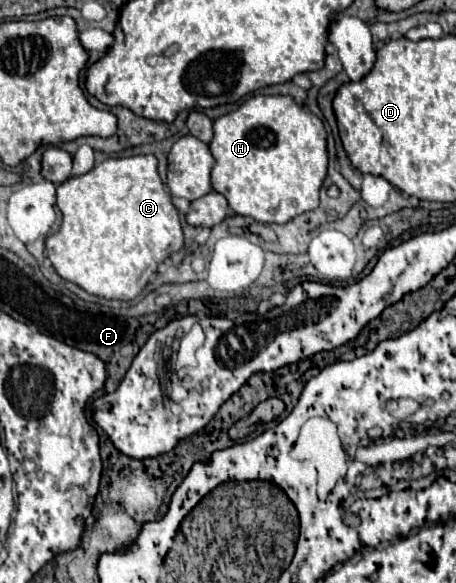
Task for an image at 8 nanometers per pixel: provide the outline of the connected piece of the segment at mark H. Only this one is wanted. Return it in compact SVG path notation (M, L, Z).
M254 96L238 110L214 120L210 150L216 158L212 168L212 188L226 196L230 208L240 216L250 216L262 224L284 224L320 204L320 188L328 172L326 130L318 116L296 104L292 96Z

